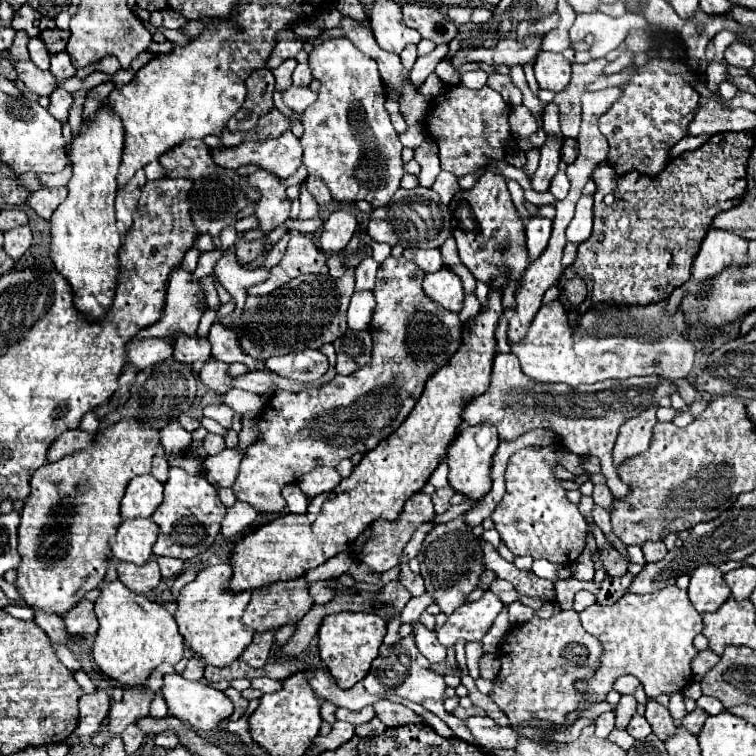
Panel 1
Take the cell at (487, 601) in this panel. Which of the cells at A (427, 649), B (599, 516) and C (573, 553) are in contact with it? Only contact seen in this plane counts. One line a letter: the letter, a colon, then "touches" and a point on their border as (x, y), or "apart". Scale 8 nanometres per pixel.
A: touches (439, 641)
B: apart
C: apart

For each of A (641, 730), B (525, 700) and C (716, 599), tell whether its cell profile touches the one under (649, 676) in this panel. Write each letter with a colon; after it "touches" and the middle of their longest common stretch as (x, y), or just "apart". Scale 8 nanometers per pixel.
A: apart
B: touches (593, 673)
C: touches (692, 604)

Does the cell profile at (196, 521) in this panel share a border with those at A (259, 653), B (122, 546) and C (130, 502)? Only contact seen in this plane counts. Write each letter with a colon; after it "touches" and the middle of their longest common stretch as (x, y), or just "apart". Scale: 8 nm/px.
A: apart
B: touches (157, 535)
C: touches (160, 502)

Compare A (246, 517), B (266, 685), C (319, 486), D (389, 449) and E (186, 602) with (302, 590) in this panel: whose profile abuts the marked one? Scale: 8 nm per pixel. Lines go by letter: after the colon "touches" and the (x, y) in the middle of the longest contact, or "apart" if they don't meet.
A: apart
B: apart
C: apart
D: touches (277, 581)
E: touches (243, 613)

